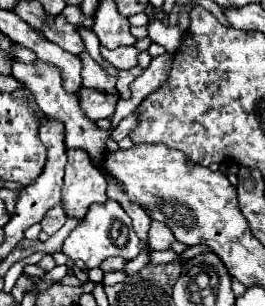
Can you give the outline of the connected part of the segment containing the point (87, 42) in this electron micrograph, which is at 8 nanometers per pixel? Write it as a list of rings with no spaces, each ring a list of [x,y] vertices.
[[[78,25],[76,31],[82,35],[84,47],[86,47],[86,51],[90,53],[90,57],[92,57],[92,59],[94,59],[94,61],[96,61],[108,75],[118,77],[120,71],[118,71],[118,69],[112,69],[112,65],[108,65],[108,61],[104,61],[104,57],[100,57],[100,41],[98,41],[96,33],[92,33],[90,29],[86,29],[86,27],[82,27],[82,25]]]

